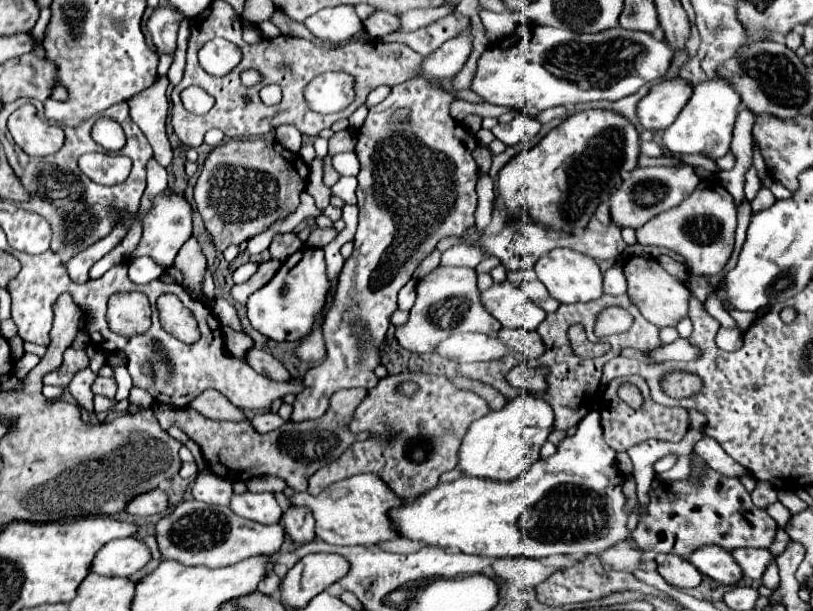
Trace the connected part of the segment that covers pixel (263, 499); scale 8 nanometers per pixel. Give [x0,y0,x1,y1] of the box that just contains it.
[231,492,283,524]

